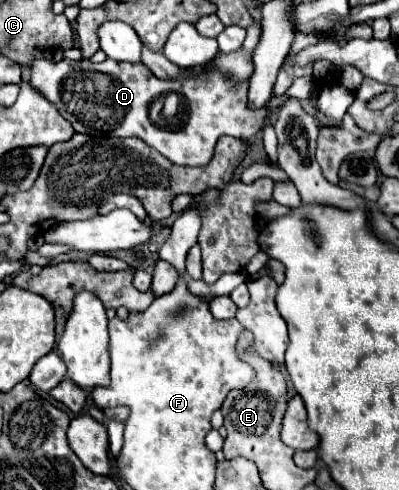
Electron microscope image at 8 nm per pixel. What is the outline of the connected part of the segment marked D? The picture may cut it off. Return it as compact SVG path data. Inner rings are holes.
M39 57L39 59L31 59L23 71L27 75L27 67L29 67L29 83L35 91L39 91L43 97L47 97L47 101L51 101L57 111L73 125L73 129L77 133L85 133L85 135L97 135L97 137L139 137L143 139L149 147L157 149L161 155L165 155L169 161L173 161L175 165L191 165L191 167L203 167L211 161L213 157L213 149L219 137L223 135L231 135L237 139L249 141L253 139L259 131L263 131L263 127L267 123L275 125L279 111L283 109L283 105L275 107L273 111L263 107L257 111L247 109L247 85L231 85L231 81L227 81L225 77L221 77L219 73L207 73L207 75L195 75L197 79L157 79L143 63L139 65L127 65L127 63L119 63L119 61L111 61L105 59L103 63L93 63L93 61L71 61L71 59L61 59L57 63L53 63L51 59ZM167 93L177 93L183 99L183 107L179 109L179 113L175 117L163 117L161 109L163 109L163 99Z

